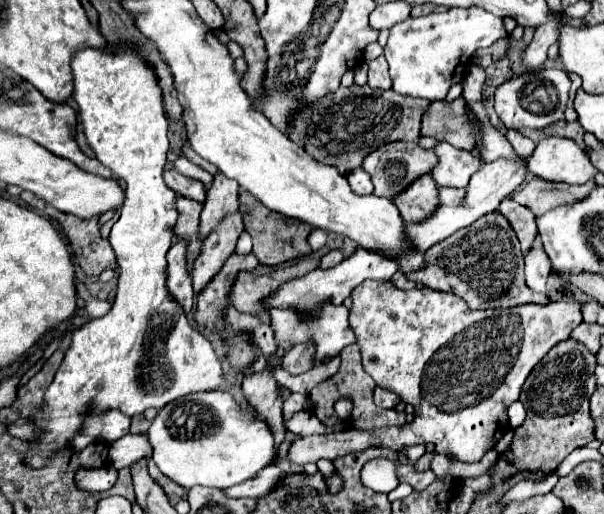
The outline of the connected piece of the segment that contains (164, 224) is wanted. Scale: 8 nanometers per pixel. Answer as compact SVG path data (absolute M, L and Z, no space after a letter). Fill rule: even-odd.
M108 45L104 51L78 51L72 59L72 71L74 101L80 109L86 139L92 145L96 159L102 165L110 167L114 177L126 183L126 199L120 209L120 219L114 223L108 237L120 267L120 279L110 313L100 319L92 319L84 327L74 331L72 343L60 363L60 369L54 375L54 381L46 389L40 409L30 415L30 421L38 429L38 435L34 439L36 449L22 455L24 463L30 469L46 467L52 461L52 455L68 449L68 443L80 433L84 417L88 413L100 415L104 411L118 409L124 415L134 417L142 415L146 409L162 409L164 405L190 393L220 389L224 383L222 363L216 357L210 341L188 323L184 309L168 293L166 287L166 253L172 245L178 209L176 193L168 189L162 179L168 153L168 121L164 119L164 103L160 99L160 87L156 87L156 79L152 79L152 69L148 67L148 63L140 63L136 55L128 55L128 51L120 53L116 51L116 47ZM154 321L170 321L170 339L162 337L162 343L156 343L152 339L152 329L156 329Z

